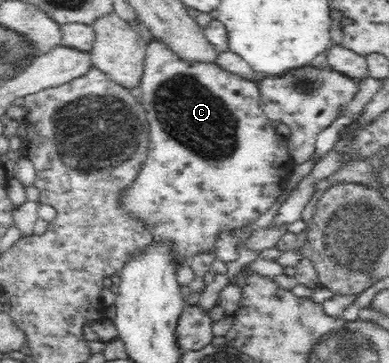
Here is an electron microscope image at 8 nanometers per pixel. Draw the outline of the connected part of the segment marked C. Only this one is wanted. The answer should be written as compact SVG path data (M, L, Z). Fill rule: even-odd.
M153 36L146 45L143 75L138 87L142 90L141 103L146 108L147 114L150 114L148 116L150 130L152 130L150 132L150 150L148 150L148 160L134 181L134 186L128 186L128 190L122 198L122 205L133 214L134 218L143 220L150 233L153 234L154 240L174 241L180 256L192 257L202 250L212 250L219 233L249 226L271 208L286 188L285 185L295 162L291 161L289 156L288 139L276 133L272 127L272 122L265 117L261 109L259 86L256 80L246 79L246 76L240 77L237 71L224 69L216 62L185 61L180 55L168 48L162 39Z

